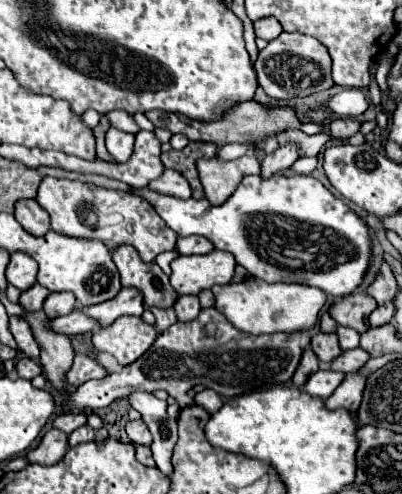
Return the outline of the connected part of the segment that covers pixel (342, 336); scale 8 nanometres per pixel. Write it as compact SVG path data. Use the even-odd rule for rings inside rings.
M338 326L336 328L336 334L338 334L338 340L340 340L340 348L342 350L350 350L350 348L358 348L360 346L360 334L356 330Z

